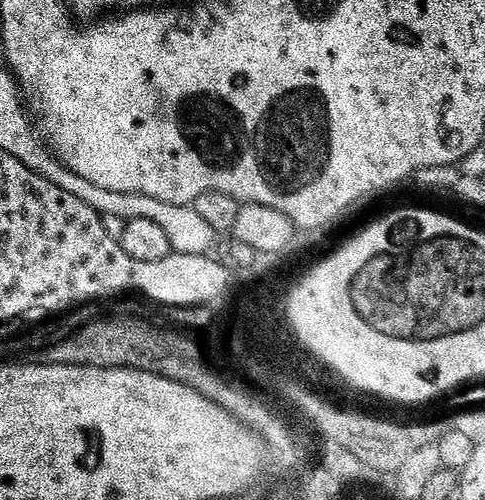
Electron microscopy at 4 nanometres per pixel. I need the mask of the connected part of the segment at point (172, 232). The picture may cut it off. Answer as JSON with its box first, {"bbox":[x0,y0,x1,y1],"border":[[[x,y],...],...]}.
{"bbox":[50,166,218,255],"border":[[[56,166],[56,169],[50,172],[50,179],[54,182],[54,186],[62,186],[62,190],[74,194],[74,198],[82,198],[86,206],[94,206],[94,210],[105,218],[117,216],[120,222],[132,219],[146,219],[154,222],[168,237],[171,251],[205,255],[218,240],[218,232],[210,226],[209,222],[203,220],[192,206],[158,202],[158,198],[146,198],[138,194],[118,194],[114,190],[102,190],[102,186],[94,186],[94,182],[86,182],[86,178],[78,178],[78,174],[63,166]]]}

